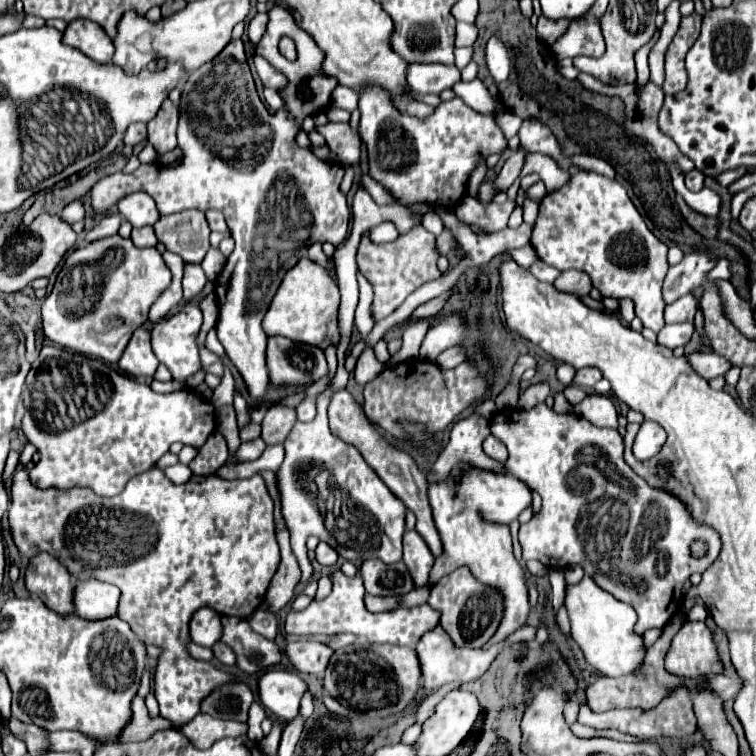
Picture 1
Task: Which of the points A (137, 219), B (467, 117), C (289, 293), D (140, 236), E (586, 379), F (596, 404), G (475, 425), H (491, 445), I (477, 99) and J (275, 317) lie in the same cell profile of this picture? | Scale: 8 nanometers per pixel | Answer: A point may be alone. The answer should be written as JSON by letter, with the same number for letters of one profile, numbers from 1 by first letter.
{"A":1,"B":2,"C":3,"D":4,"E":5,"F":6,"G":7,"H":8,"I":9,"J":3}

